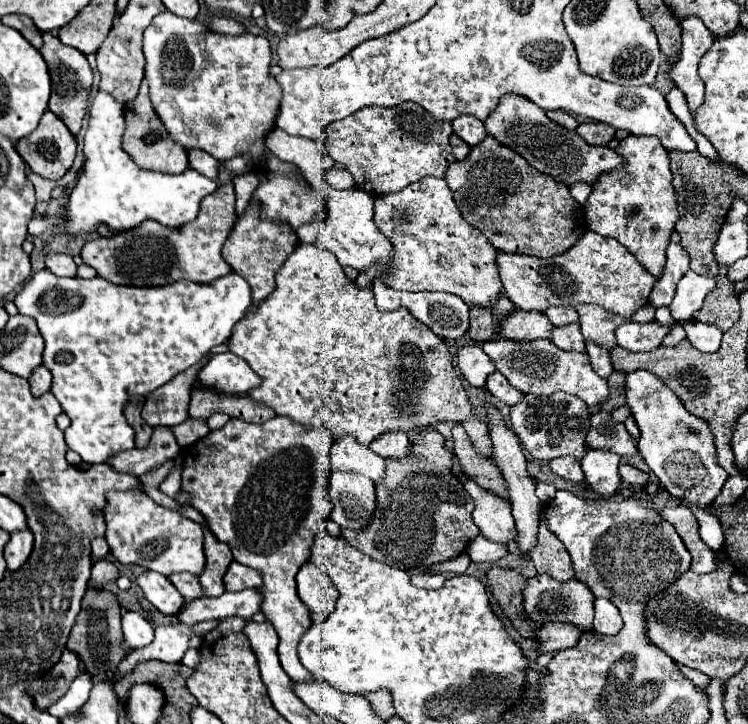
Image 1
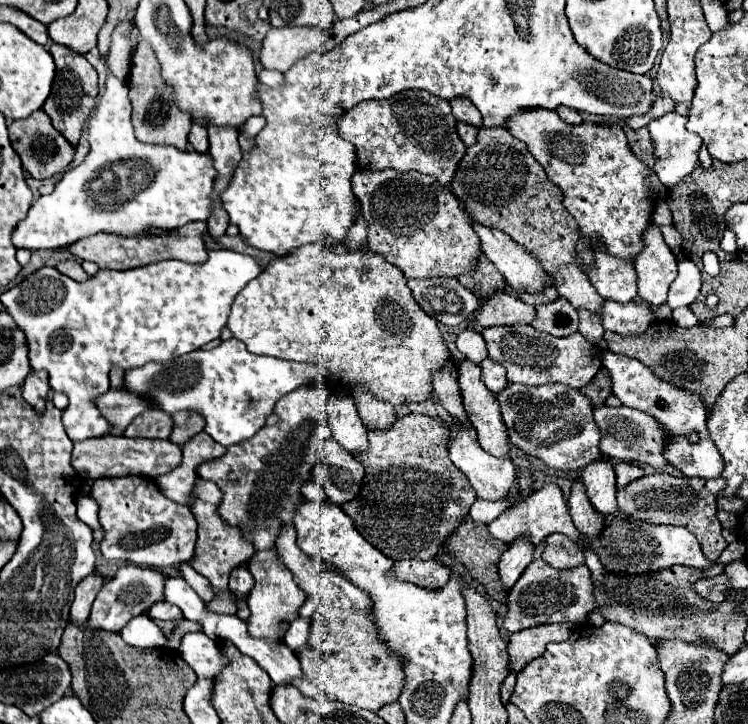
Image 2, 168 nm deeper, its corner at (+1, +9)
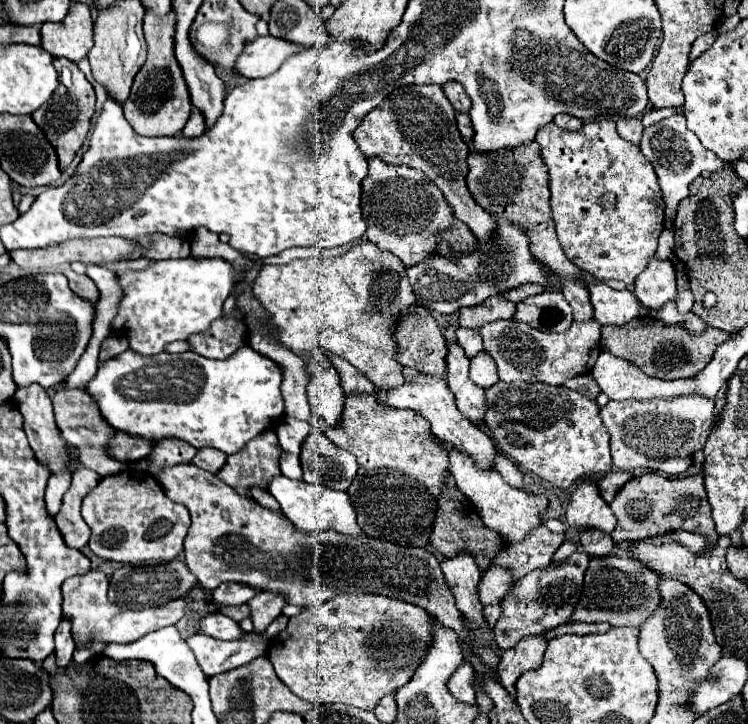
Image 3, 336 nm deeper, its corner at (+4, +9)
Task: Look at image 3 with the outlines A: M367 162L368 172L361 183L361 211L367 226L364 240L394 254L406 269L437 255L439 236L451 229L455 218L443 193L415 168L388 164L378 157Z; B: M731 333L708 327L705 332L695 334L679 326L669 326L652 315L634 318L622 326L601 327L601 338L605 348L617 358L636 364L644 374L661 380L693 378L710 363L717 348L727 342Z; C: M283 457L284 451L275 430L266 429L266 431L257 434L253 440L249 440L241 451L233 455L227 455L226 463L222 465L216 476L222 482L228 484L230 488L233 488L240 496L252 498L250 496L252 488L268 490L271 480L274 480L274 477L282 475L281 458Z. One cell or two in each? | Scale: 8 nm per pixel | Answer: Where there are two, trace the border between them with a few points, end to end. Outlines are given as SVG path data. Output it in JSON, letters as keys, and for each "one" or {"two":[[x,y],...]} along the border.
{"A":"one","B":"one","C":"one"}

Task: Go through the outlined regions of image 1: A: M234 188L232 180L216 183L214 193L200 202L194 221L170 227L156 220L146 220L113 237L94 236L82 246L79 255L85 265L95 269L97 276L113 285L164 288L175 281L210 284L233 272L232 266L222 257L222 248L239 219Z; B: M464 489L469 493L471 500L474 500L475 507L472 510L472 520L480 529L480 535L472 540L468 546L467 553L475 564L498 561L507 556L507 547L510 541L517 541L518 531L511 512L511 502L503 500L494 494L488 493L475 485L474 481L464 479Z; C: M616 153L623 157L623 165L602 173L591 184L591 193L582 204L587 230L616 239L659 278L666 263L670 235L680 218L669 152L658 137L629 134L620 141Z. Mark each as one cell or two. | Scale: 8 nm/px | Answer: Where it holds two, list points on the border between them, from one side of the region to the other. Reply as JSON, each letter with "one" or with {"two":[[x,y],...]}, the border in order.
{"A":"one","B":{"two":[[480,534],[493,541],[506,548]]},"C":"one"}

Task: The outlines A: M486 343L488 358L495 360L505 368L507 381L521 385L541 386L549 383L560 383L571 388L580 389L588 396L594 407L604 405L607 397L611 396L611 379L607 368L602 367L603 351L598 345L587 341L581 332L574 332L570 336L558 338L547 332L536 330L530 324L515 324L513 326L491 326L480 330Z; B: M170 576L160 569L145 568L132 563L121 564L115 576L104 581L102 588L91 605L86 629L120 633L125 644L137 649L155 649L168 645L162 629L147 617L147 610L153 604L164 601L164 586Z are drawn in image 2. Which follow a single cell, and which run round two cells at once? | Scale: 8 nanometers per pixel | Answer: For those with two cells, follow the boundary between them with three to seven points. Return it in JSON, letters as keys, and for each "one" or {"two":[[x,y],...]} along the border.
{"A":{"two":[[601,366],[593,377],[579,388]]},"B":{"two":[[146,613],[141,612],[133,617],[120,632]]}}

